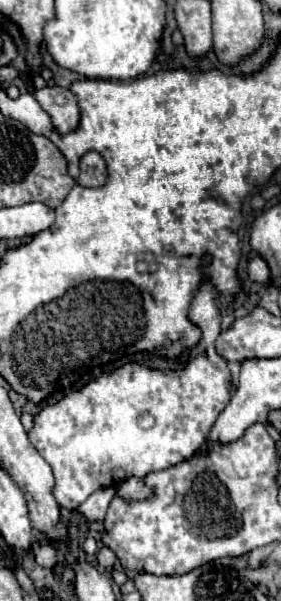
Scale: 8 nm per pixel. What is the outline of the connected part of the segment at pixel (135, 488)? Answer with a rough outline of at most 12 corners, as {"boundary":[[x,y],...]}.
{"boundary":[[131,477],[115,487],[125,501],[153,497],[141,477]]}

